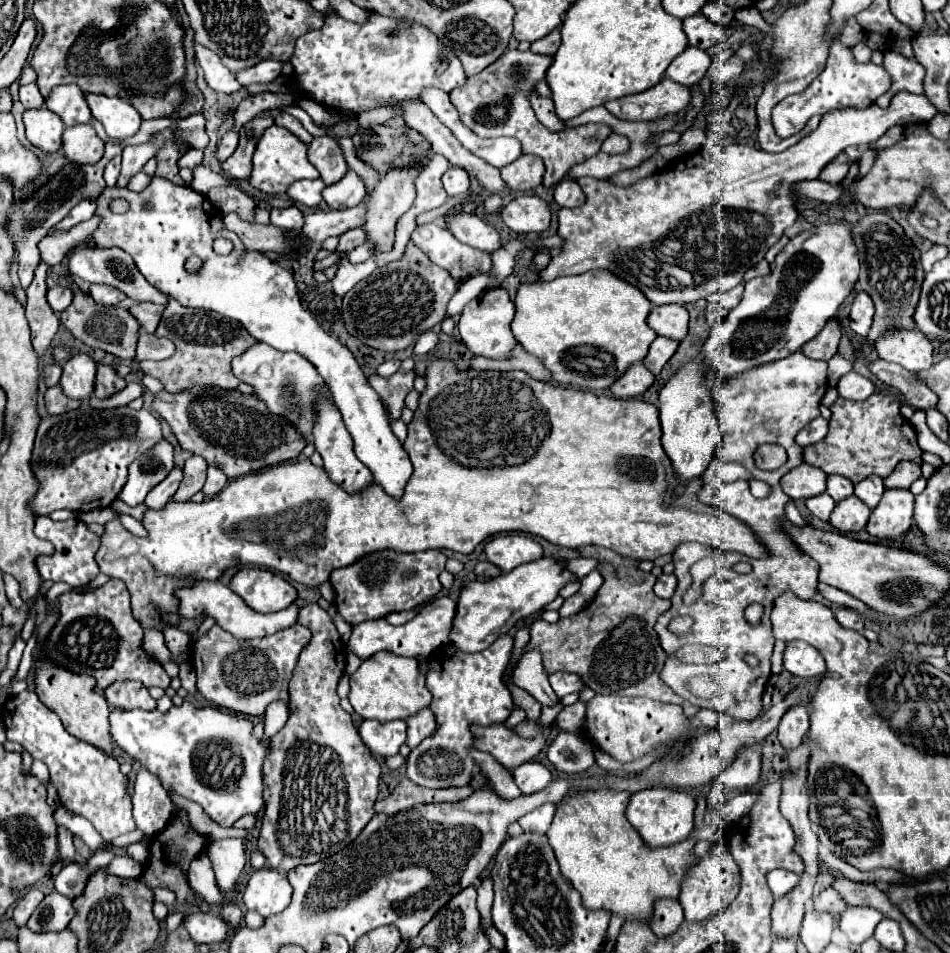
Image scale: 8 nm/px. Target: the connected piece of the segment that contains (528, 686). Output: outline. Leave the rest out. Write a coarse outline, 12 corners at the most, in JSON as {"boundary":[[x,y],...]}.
{"boundary":[[531,648],[513,670],[513,684],[543,706],[557,696],[543,670],[541,650]]}

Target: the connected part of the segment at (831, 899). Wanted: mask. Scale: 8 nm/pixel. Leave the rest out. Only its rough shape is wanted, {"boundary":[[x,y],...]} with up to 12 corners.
{"boundary":[[833,888],[817,896],[813,908],[841,914],[845,902]]}

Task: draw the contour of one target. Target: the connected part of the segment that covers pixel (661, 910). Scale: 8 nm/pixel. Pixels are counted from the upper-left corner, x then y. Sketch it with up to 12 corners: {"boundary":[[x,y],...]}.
{"boundary":[[671,898],[655,900],[651,926],[669,936],[683,922],[683,908]]}

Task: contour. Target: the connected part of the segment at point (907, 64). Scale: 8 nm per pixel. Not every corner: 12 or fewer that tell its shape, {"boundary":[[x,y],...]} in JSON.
{"boundary":[[893,50],[885,52],[891,74],[889,92],[877,98],[886,105],[897,92],[923,94],[925,68]]}

